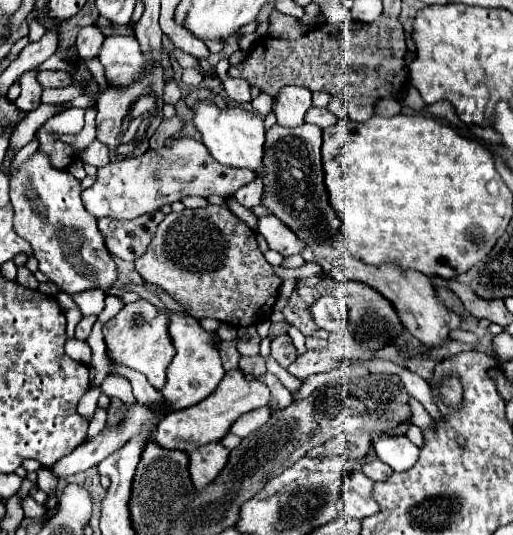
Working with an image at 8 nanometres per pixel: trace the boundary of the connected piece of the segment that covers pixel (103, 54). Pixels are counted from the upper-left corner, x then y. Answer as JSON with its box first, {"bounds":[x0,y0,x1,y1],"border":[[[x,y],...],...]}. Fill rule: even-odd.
{"bounds":[99,37,147,87],"border":[[[105,37],[99,49],[99,61],[105,67],[105,77],[113,87],[131,83],[145,67],[147,59],[141,55],[135,37]]]}

